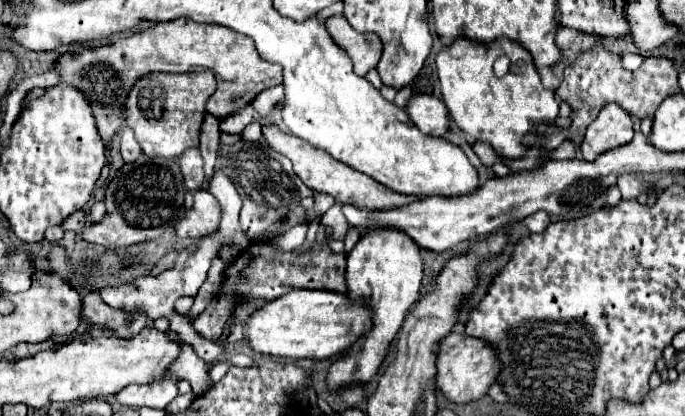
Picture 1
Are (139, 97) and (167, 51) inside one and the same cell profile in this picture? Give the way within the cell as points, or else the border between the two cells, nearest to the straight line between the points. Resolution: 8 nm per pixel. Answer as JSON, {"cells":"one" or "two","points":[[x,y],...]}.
{"cells":"two","points":[[125,126],[125,106],[128,95],[132,91],[133,86],[142,77],[152,73],[178,74],[208,70],[215,75],[215,78]]}

